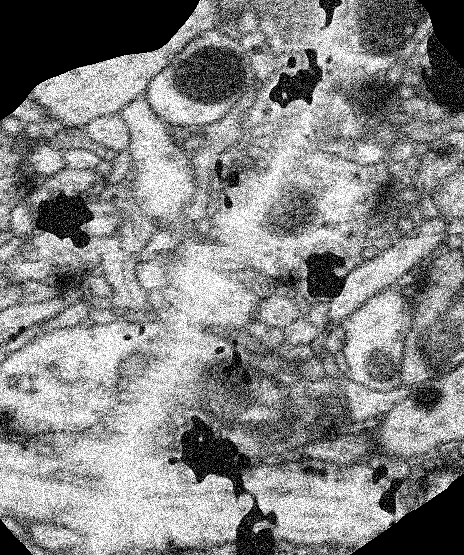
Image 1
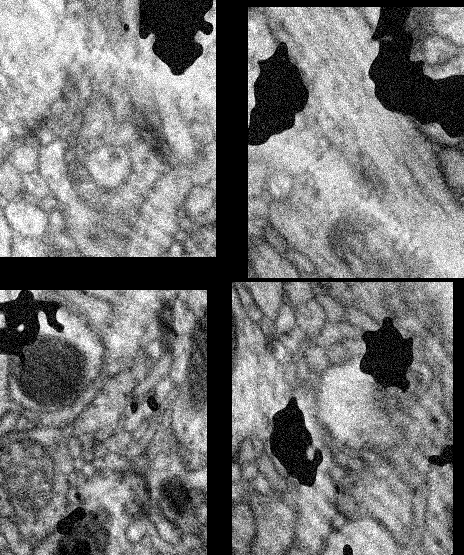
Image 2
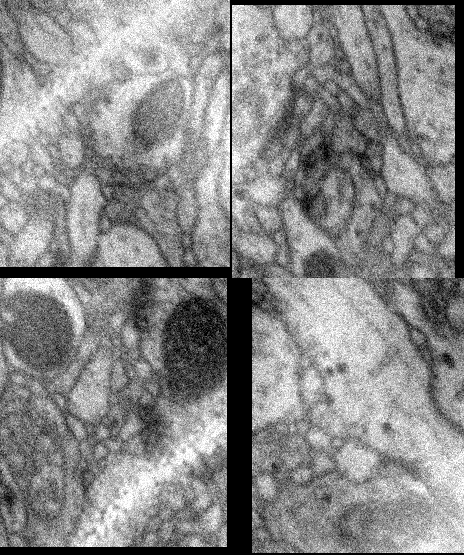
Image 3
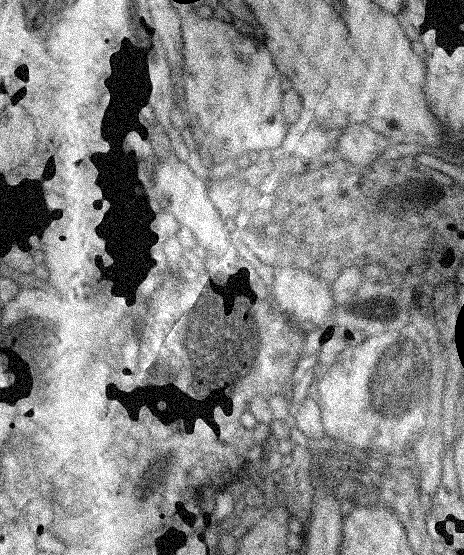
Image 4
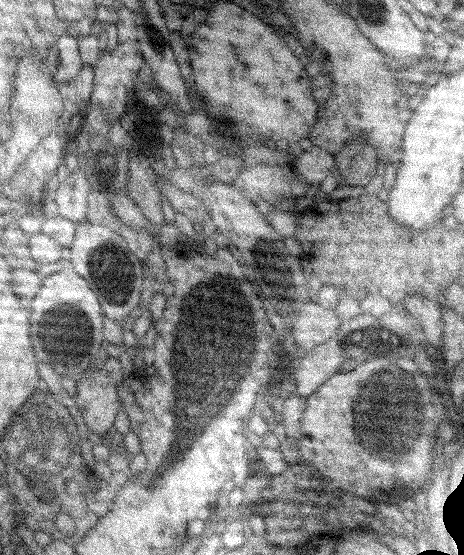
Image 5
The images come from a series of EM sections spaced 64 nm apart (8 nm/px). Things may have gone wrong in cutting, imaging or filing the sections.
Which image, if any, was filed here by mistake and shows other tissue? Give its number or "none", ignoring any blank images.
none

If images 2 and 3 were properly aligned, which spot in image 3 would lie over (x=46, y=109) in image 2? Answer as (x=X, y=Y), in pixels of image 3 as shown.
(x=268, y=124)

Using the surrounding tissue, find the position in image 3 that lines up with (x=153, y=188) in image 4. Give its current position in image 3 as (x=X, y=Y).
(x=383, y=174)

